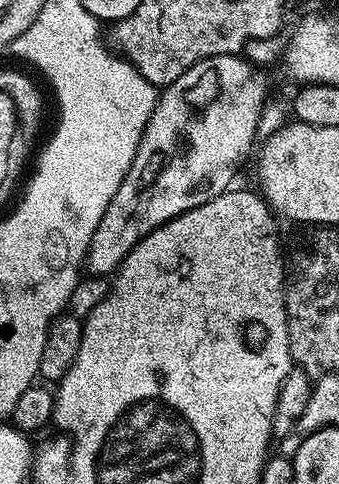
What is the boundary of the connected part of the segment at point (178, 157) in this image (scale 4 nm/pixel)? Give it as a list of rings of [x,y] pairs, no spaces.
[[[216,54],[210,58],[200,58],[194,66],[187,68],[187,72],[183,72],[183,76],[179,76],[179,80],[175,80],[160,91],[155,108],[151,112],[151,120],[147,120],[145,131],[137,145],[135,160],[131,164],[127,176],[123,176],[123,184],[119,184],[119,192],[115,192],[115,196],[111,196],[111,200],[107,204],[107,212],[103,212],[103,220],[99,220],[99,224],[93,227],[93,239],[89,245],[89,253],[87,255],[87,270],[89,266],[89,270],[93,274],[112,275],[117,267],[120,266],[122,260],[155,228],[167,224],[172,218],[182,214],[184,210],[199,208],[199,204],[207,204],[207,200],[215,200],[215,196],[225,193],[226,190],[234,185],[233,177],[236,176],[237,169],[240,168],[241,162],[248,160],[249,153],[251,153],[251,158],[255,150],[255,143],[259,138],[258,126],[265,110],[263,109],[265,106],[265,93],[269,90],[268,84],[265,83],[264,72],[266,72],[264,69],[258,68],[244,56]]]

